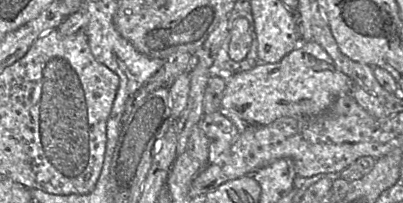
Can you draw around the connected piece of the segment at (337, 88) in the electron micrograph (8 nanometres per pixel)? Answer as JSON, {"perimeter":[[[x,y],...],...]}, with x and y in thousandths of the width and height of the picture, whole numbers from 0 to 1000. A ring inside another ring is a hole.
{"perimeter":[[[744,202],[739,227],[690,310],[638,310],[625,340],[583,360],[558,389],[548,537],[561,567],[586,562],[613,616],[660,621],[700,576],[789,567],[811,542],[836,483],[859,463],[871,463],[866,379],[834,335],[821,281],[792,217],[779,202]]]}

